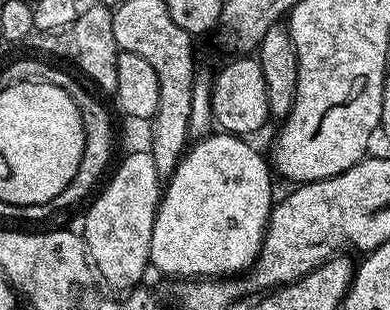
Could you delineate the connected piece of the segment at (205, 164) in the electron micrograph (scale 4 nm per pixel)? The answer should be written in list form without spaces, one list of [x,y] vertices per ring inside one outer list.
[[[218,130],[195,139],[183,152],[174,173],[165,181],[152,226],[150,262],[155,269],[173,278],[233,278],[253,268],[276,195],[270,189],[271,165],[250,143]]]

